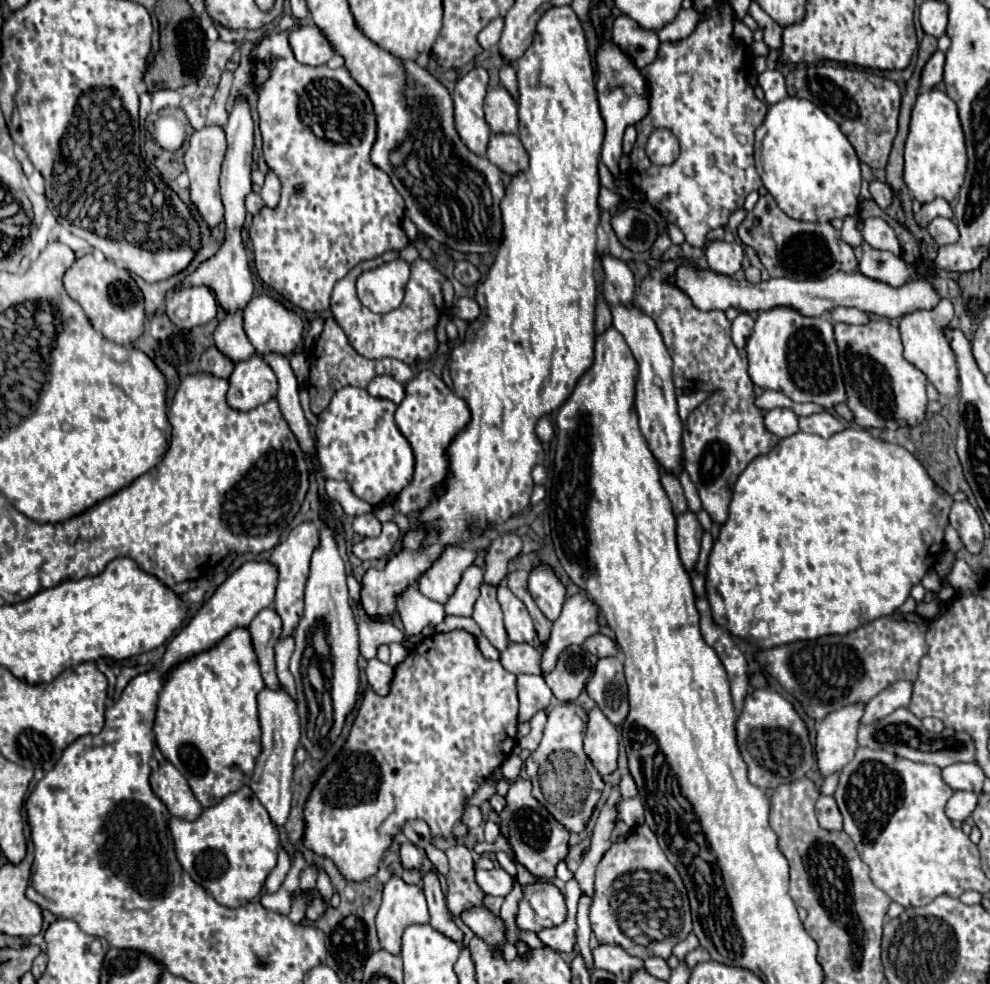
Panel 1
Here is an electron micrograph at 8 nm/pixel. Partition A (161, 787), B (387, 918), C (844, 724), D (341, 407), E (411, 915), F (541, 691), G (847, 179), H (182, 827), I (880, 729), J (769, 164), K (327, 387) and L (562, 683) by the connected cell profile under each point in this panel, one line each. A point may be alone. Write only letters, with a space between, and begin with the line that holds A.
A
B E
C
D
F
G J
H
I
K
L

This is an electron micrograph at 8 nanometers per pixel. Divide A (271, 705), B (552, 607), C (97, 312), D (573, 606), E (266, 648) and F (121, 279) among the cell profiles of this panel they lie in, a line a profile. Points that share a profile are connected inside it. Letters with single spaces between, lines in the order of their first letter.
A
B
C F
D
E

